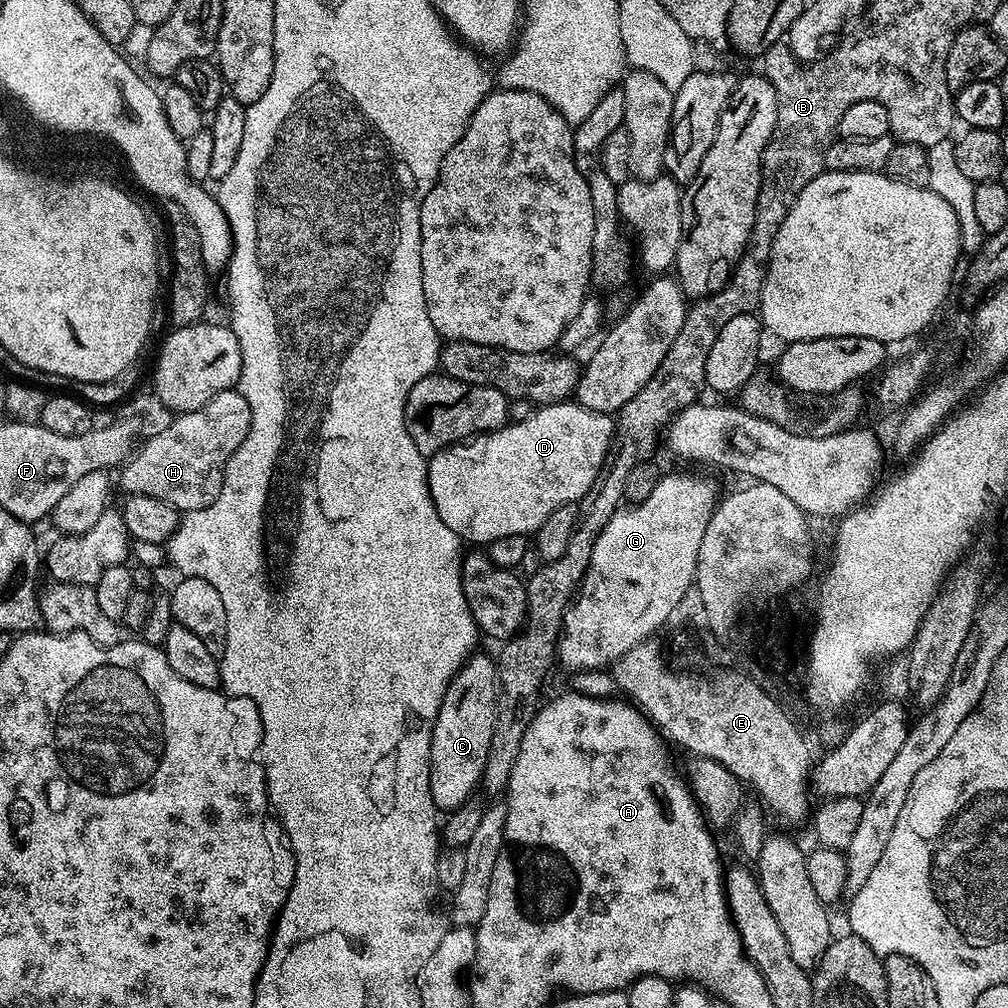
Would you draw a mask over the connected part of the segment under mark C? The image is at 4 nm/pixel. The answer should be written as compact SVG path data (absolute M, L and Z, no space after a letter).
M469 655L466 663L454 674L442 706L436 710L436 718L430 724L428 753L430 754L430 784L428 795L434 798L437 809L451 810L460 808L473 799L472 792L484 779L486 758L490 754L490 738L494 738L494 718L496 717L496 662L490 655Z

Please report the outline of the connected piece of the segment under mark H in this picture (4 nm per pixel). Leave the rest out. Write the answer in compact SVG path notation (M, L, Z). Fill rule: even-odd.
M229 390L218 394L206 406L193 412L181 412L173 415L170 426L162 430L162 434L147 437L139 445L138 451L119 469L118 484L125 488L125 493L134 496L153 496L167 504L175 504L181 513L202 510L218 498L224 481L224 467L228 459L242 446L246 434L250 430L250 406L246 398L242 398L239 390Z

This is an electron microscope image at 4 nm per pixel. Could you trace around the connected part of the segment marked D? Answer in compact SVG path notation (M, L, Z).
M561 402L537 407L525 420L520 420L517 424L509 422L503 428L493 428L491 432L481 432L467 442L452 444L449 448L443 448L441 452L435 452L428 460L428 489L430 490L430 498L438 510L438 518L442 518L442 522L446 522L446 526L450 526L450 530L454 530L454 534L459 536L461 541L468 543L469 540L472 543L469 545L472 546L487 546L498 538L506 538L507 536L534 534L542 526L542 522L546 522L546 518L550 518L550 514L554 514L554 510L558 510L558 506L576 504L580 502L580 499L583 501L597 487L602 476L602 469L613 451L614 437L617 432L617 426L609 413L586 410L581 404L575 402Z

